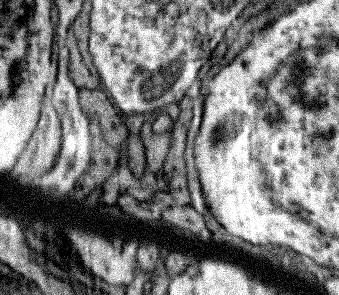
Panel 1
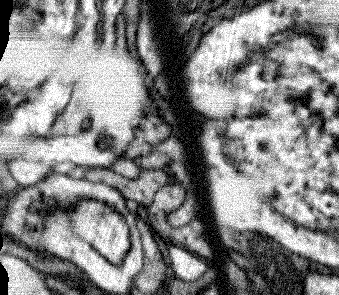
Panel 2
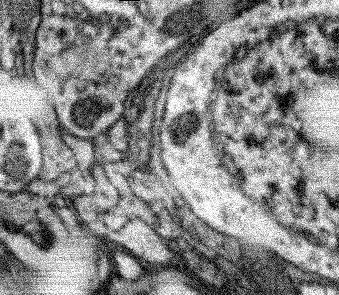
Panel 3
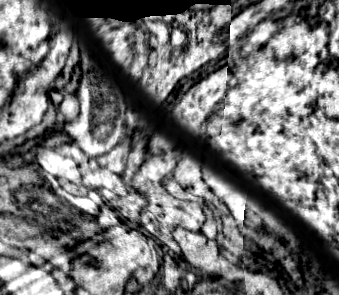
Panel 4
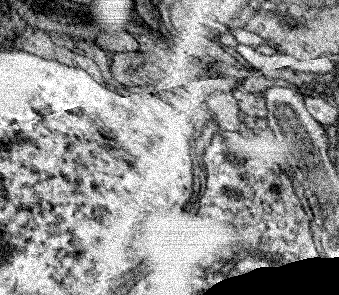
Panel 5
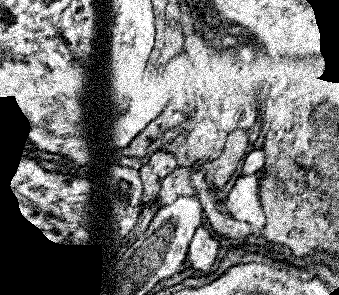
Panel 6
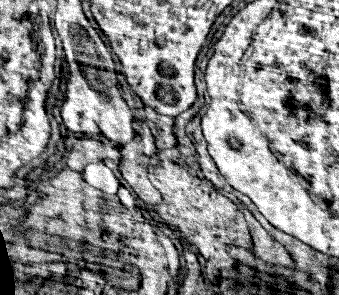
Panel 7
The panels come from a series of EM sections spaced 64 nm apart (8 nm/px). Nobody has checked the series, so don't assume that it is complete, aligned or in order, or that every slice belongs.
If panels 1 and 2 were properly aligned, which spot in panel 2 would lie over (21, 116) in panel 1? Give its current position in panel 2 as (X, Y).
(47, 99)

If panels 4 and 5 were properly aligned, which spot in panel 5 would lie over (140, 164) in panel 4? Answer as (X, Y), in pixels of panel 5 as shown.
(232, 87)

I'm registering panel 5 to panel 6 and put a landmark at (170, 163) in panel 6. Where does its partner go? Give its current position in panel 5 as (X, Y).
(226, 98)

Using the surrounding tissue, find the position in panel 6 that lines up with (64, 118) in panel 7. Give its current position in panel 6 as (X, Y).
(207, 261)

